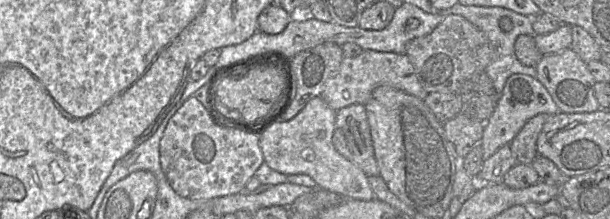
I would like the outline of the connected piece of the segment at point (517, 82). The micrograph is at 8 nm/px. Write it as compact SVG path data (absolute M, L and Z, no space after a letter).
M515 73L508 77L496 108L490 118L484 123L483 135L480 141L483 161L504 145L509 145L525 123L538 114L552 115L558 108L544 85L529 75Z

